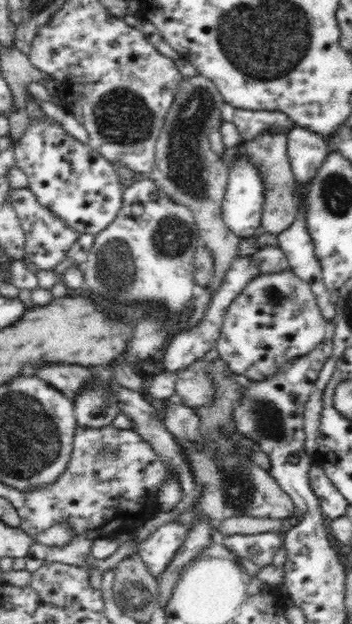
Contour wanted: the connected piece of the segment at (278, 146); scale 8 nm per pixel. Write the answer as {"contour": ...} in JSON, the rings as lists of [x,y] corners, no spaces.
{"contour":[[[281,131],[265,132],[255,137],[255,140],[247,141],[247,155],[257,169],[259,169],[262,182],[265,182],[265,204],[263,204],[263,215],[261,225],[271,234],[281,234],[283,230],[293,225],[298,214],[294,188],[297,186],[295,176],[291,170],[288,158],[287,133]]]}

